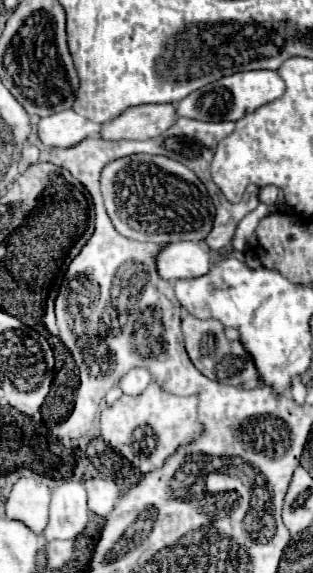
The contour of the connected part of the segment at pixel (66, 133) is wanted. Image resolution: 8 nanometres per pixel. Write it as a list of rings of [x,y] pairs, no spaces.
[[[68,109],[50,117],[40,119],[38,123],[38,137],[46,147],[74,147],[82,139],[90,135],[98,135],[100,125],[92,123],[90,119],[78,115],[76,111]]]

